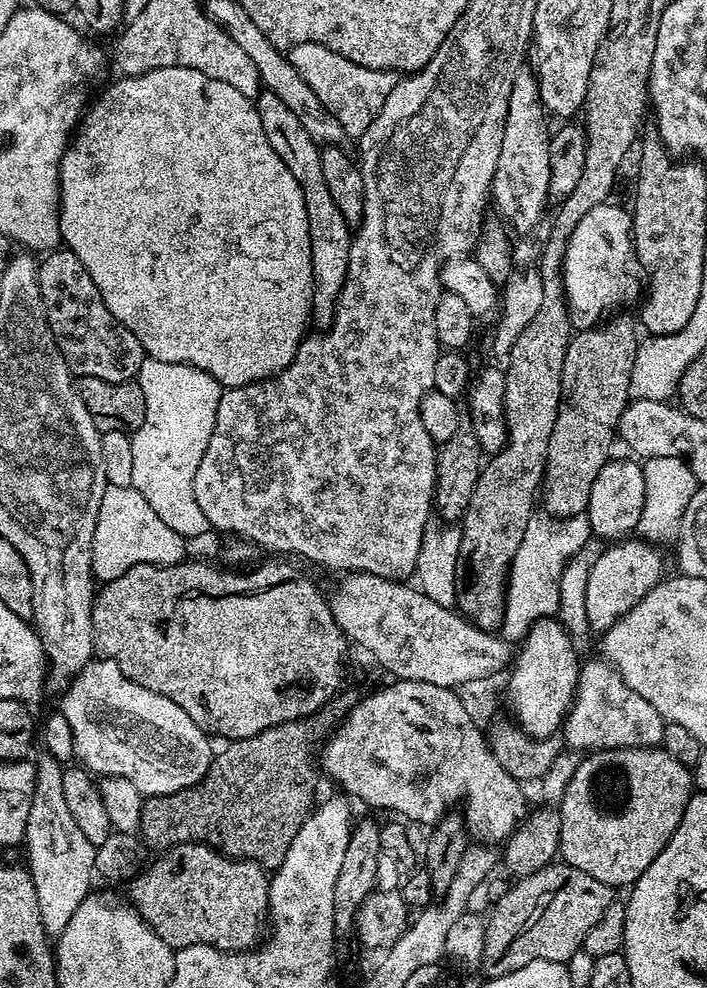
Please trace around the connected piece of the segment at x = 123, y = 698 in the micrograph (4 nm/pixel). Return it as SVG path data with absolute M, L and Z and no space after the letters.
M93 659L72 677L62 696L64 701L58 704L58 708L74 732L75 759L97 777L126 778L126 782L134 782L141 797L147 798L186 790L208 773L214 759L214 748L208 745L210 740L206 733L193 722L190 714L186 714L186 710L182 710L182 706L178 706L178 702L170 702L170 698L154 694L154 690L146 690L146 686L138 686L138 682L126 678L126 674L118 670L114 661Z

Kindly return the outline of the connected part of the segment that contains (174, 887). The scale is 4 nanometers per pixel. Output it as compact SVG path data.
M179 844L167 852L159 853L155 858L157 860L149 868L147 865L132 877L127 885L127 899L150 926L150 930L162 938L162 942L174 950L199 944L214 946L223 952L246 952L257 947L261 939L260 919L265 919L268 910L270 876L265 869L249 860L234 860L231 856L223 856L208 844Z

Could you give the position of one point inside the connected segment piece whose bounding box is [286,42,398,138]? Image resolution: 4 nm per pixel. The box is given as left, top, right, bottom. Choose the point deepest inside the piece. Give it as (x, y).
(354, 94)

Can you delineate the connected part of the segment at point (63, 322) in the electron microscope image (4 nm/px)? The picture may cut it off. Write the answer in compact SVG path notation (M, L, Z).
M57 247L39 261L38 286L48 329L73 377L102 378L102 382L115 384L127 384L139 377L146 358L144 348L138 338L106 310L94 278L90 278L86 266L78 262L70 249Z

